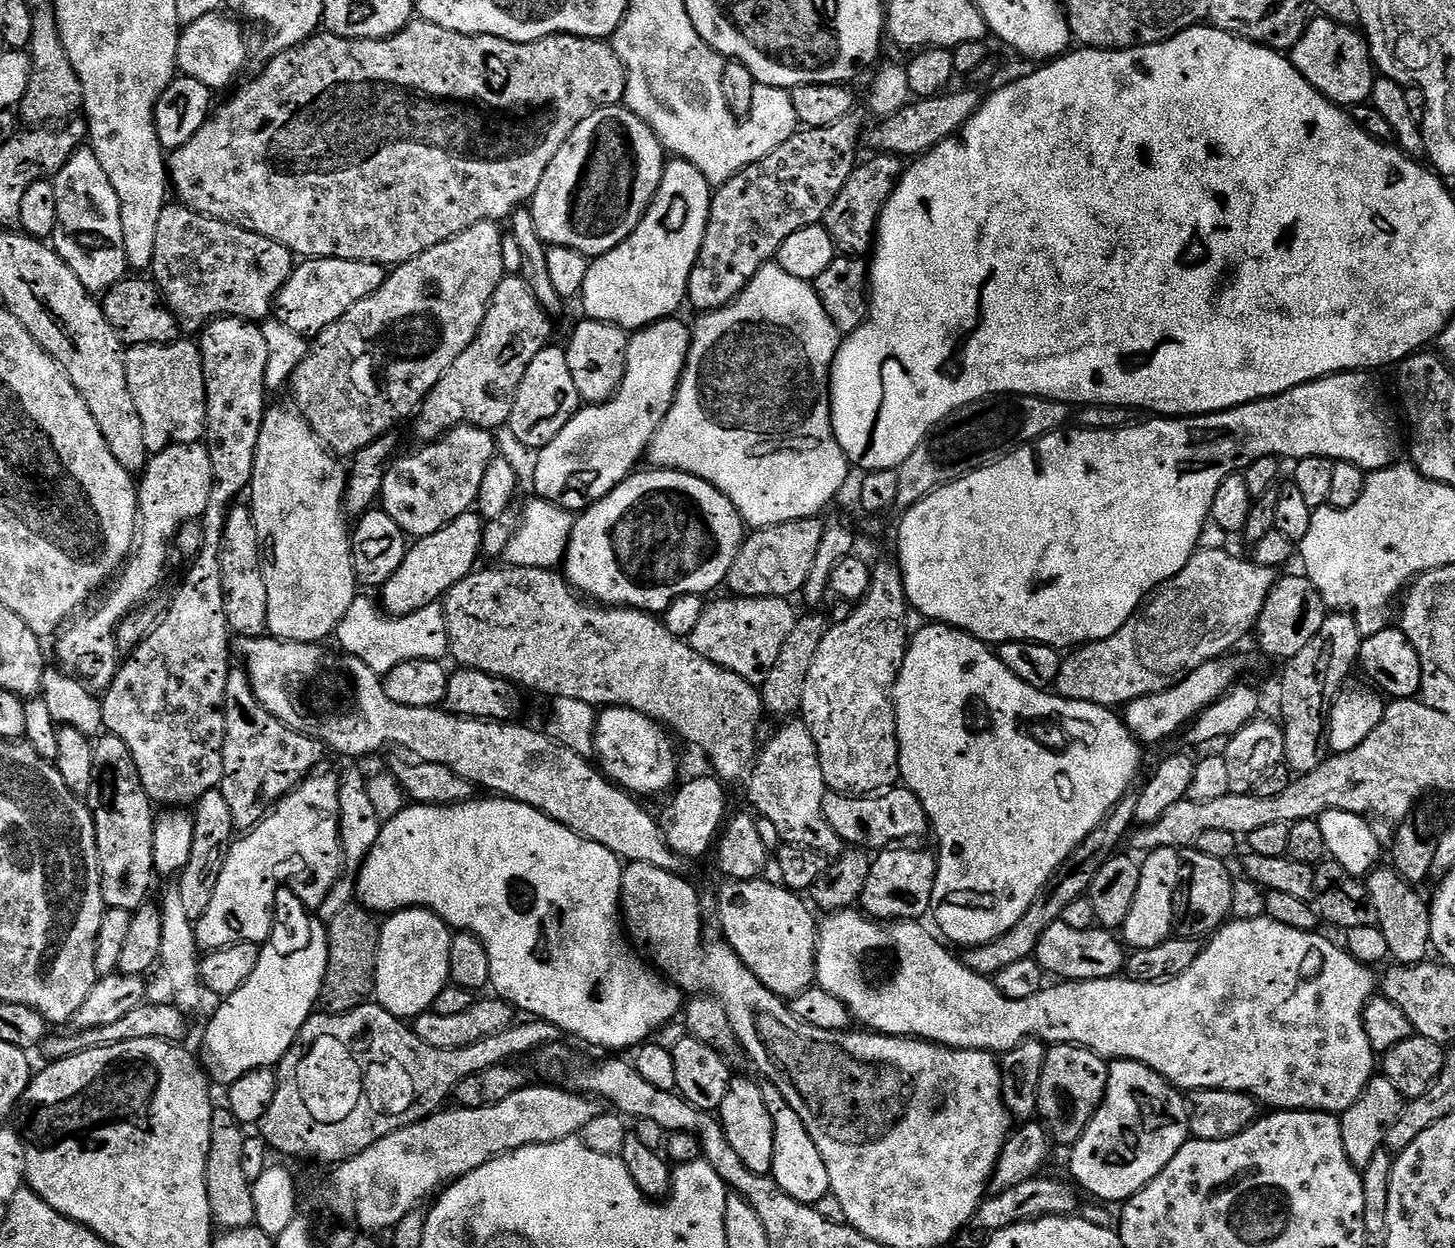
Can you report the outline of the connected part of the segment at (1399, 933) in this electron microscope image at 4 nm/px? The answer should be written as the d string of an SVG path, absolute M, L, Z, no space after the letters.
M1392 866L1375 867L1366 876L1366 883L1370 902L1378 910L1378 926L1386 938L1389 957L1400 966L1425 963L1432 948L1432 914L1426 900Z

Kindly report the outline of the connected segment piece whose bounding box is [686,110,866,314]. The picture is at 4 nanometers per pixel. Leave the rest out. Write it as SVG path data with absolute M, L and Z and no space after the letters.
M853 110L846 114L846 118L838 118L825 128L801 127L778 150L770 150L766 158L746 166L734 178L719 185L712 193L712 205L708 215L706 234L702 238L702 250L696 259L694 270L690 270L688 279L687 303L693 304L697 313L713 312L724 307L742 290L746 290L748 282L766 265L775 261L778 250L790 234L802 230L802 226L810 226L823 221L830 210L834 198L842 194L842 186L856 169L858 157L856 147L862 144L862 137L866 132L866 123L859 116L859 111Z

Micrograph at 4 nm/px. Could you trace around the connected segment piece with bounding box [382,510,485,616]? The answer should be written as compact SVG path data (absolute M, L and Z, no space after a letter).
M473 510L454 518L454 522L450 522L442 530L438 530L438 534L419 537L402 558L402 566L398 566L398 570L394 570L394 574L382 585L383 611L389 616L409 616L426 606L443 601L451 588L458 582L462 582L462 578L466 578L477 567L476 559L480 560L482 556L484 525L485 521L479 511Z

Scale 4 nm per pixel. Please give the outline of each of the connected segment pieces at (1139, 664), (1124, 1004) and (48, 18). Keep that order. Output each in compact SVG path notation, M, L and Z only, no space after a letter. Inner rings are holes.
M1199 549L1190 558L1190 562L1186 562L1186 566L1182 566L1182 570L1178 570L1178 574L1174 574L1174 578L1170 578L1164 584L1158 585L1147 600L1136 609L1135 614L1121 626L1114 634L1110 634L1110 638L1102 638L1096 640L1093 644L1085 644L1077 647L1075 650L1069 651L1063 657L1060 669L1058 670L1058 678L1054 685L1055 695L1064 696L1068 700L1081 700L1082 702L1090 702L1091 704L1100 704L1104 708L1115 709L1117 706L1123 706L1136 700L1139 696L1149 696L1155 692L1164 692L1168 688L1172 688L1178 682L1182 682L1182 678L1189 676L1194 670L1198 670L1198 666L1202 666L1207 660L1215 660L1223 657L1225 654L1231 653L1232 648L1244 635L1251 633L1256 627L1258 618L1262 614L1262 606L1266 604L1266 598L1273 586L1276 585L1278 579L1277 569L1263 568L1251 559L1243 560L1240 556L1231 556L1230 551L1225 549Z
M842 908L839 912L827 913L819 921L818 924L818 935L816 937L816 978L815 983L819 987L823 988L824 991L834 994L834 998L838 998L847 1006L848 1015L853 1021L861 1020L863 1027L865 1029L871 1030L876 1034L883 1034L886 1036L899 1036L901 1038L919 1038L922 1040L927 1040L933 1044L943 1044L946 1048L977 1048L983 1052L994 1052L997 1054L1003 1054L1009 1052L1014 1046L1018 1046L1026 1038L1035 1038L1037 1040L1044 1041L1045 1045L1055 1046L1057 1044L1079 1044L1082 1048L1089 1048L1091 1052L1095 1052L1098 1056L1103 1056L1109 1061L1114 1060L1133 1060L1139 1064L1146 1065L1150 1070L1154 1070L1159 1076L1165 1076L1173 1086L1181 1090L1199 1090L1201 1088L1217 1088L1218 1090L1230 1090L1231 1092L1245 1092L1247 1096L1252 1096L1261 1105L1267 1106L1272 1110L1311 1110L1313 1112L1330 1112L1333 1114L1343 1114L1346 1109L1350 1106L1354 1106L1356 1099L1362 1094L1364 1087L1369 1084L1374 1075L1374 1069L1372 1067L1377 1067L1378 1056L1377 1053L1372 1051L1370 1046L1370 1038L1366 1038L1366 1030L1364 1029L1364 1023L1362 1022L1362 1014L1364 1013L1364 1007L1368 1004L1369 1000L1372 999L1374 993L1378 988L1377 977L1372 977L1373 969L1366 964L1360 964L1355 960L1355 958L1349 954L1343 947L1340 948L1332 940L1327 940L1326 937L1320 936L1319 931L1315 932L1303 932L1302 930L1290 930L1290 926L1282 926L1282 922L1274 922L1270 919L1263 920L1232 920L1231 922L1225 923L1224 927L1217 928L1215 932L1212 933L1210 939L1201 947L1198 958L1194 962L1194 966L1190 966L1190 970L1186 970L1186 974L1181 976L1175 976L1172 980L1163 980L1161 984L1143 984L1141 980L1130 980L1127 978L1117 978L1114 980L1074 980L1071 982L1056 982L1053 983L1053 988L1051 986L1045 986L1041 988L1038 994L1034 994L1030 998L1022 998L1021 1000L1015 1000L1014 998L1006 998L1002 993L996 989L995 983L987 976L979 976L974 974L974 970L970 970L963 962L959 959L956 960L947 952L949 949L945 947L943 943L935 935L931 936L926 929L923 928L923 923L913 922L910 920L893 920L891 922L885 922L883 920L874 920L871 916L865 914L863 911L857 910L856 908Z
M37 7L34 15L38 25L38 44L40 40L40 57L32 61L30 82L26 86L26 94L20 100L18 113L28 126L48 126L53 122L64 122L75 110L83 109L84 95L82 82L78 82L78 74L74 74L74 66L66 54L66 46L62 46L62 38L58 34L58 22L51 7ZM60 120L60 121L52 121Z

